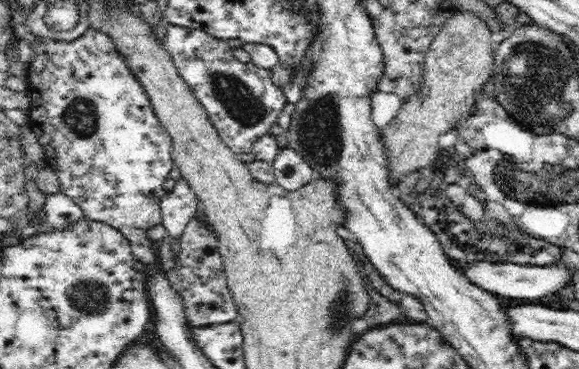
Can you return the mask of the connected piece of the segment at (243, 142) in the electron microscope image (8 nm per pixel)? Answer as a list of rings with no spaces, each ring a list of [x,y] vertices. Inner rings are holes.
[[[170,25],[164,42],[178,74],[204,106],[222,142],[236,154],[251,152],[257,140],[277,124],[277,116],[287,104],[282,88],[273,84],[271,72],[252,62],[242,64],[232,53],[228,40],[214,38],[200,29]]]

